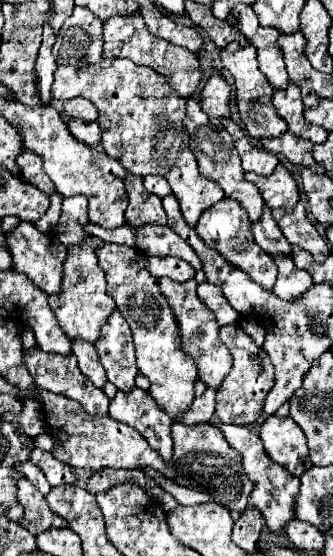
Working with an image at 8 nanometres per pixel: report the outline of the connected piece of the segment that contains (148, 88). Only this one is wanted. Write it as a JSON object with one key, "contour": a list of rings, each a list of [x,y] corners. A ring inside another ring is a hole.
{"contour":[[[104,59],[96,65],[84,65],[84,67],[58,67],[54,73],[52,83],[52,97],[66,101],[72,97],[86,97],[90,99],[98,109],[98,125],[102,129],[102,149],[112,159],[120,161],[128,173],[134,175],[162,175],[168,179],[172,193],[176,195],[182,215],[190,227],[196,227],[200,215],[224,199],[224,191],[210,179],[202,177],[196,165],[196,157],[190,151],[190,137],[184,127],[184,115],[186,115],[186,97],[182,97],[164,75],[156,73],[152,67],[140,67],[128,59]]]}

